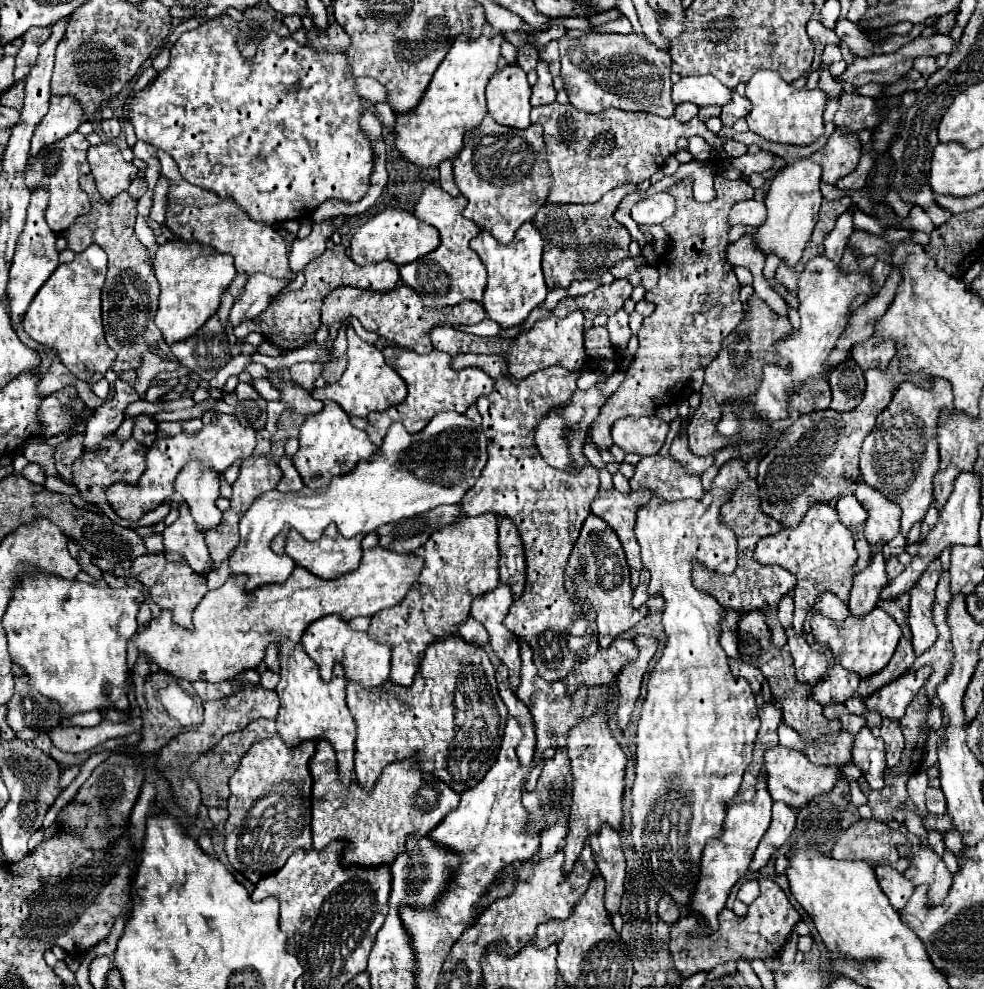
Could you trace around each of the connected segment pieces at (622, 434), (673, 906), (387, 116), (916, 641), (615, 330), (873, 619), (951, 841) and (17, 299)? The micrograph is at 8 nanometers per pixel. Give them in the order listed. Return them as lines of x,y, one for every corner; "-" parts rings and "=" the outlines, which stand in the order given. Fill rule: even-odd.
656,416
650,418
620,418
612,426
612,440
616,446
620,446
624,452
650,456
658,454
658,450
664,446
668,424
658,420
=
662,896
660,902
658,902
658,914
662,916
664,922
674,924
680,918
680,908
678,908
678,904
670,896
=
376,102
376,104
374,104
374,108
376,108
378,116
380,116
382,126
384,126
388,132
392,132
392,126
394,126
394,120
396,120
394,110
392,110
386,102
=
934,560
930,570
922,574
918,580
918,586
910,590
910,630
912,630
912,646
914,654
920,656
926,652
938,638
938,630
934,626
934,590
938,584
938,578
942,574
940,560
=
618,310
614,316
608,318
606,330
608,330
610,342
616,350
624,350
628,346
628,340
632,336
632,332
628,328
628,314
624,310
=
876,608
870,616
856,620
856,618
846,618
842,624
834,624
832,620
814,614
812,618
812,632
816,638
816,644
822,650
828,650
834,658
840,660
840,666
856,672
858,676
872,676
876,672
880,672
892,658
898,640
902,636
900,626
894,622
894,618
890,614
886,614
884,610
=
952,830
944,840
946,840
946,842
944,842
944,846
946,846
946,850
948,850
948,852
954,852
956,856
962,852
962,848
964,848
964,846
962,846
962,842
960,842
960,834
958,834
956,830
=
38,186
32,192
28,214
26,214
26,226
24,226
22,234
18,236
18,244
16,244
16,252
14,252
14,262
12,262
12,268
10,268
8,296
10,296
14,328
18,328
18,322
24,316
24,308
30,306
30,302
36,296
36,292
42,288
42,284
50,278
50,274
60,264
58,262
58,252
56,252
56,234
50,230
50,226
46,226
46,218
44,218
46,206
48,206
48,190
44,186

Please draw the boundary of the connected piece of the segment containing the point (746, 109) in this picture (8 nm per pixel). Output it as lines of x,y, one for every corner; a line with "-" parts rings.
732,92
732,102
730,102
730,104
726,104
726,106
722,108
720,120
722,120
722,124
724,124
724,126
728,126
728,128
730,128
736,120
740,120
740,118
748,116
748,114
750,114
750,110
752,110
750,100
748,100
748,98
744,98
744,96
738,96
736,92

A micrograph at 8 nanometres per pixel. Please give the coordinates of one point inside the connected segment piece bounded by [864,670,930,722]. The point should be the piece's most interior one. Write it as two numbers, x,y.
890,702

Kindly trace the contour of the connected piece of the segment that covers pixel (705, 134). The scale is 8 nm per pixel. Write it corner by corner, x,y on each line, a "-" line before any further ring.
546,104
532,108
532,124
544,128
544,142
548,164
552,170
554,186
548,202
590,204
598,202
606,192
648,180
668,156
676,154
678,138
702,136
712,148
720,148
726,138
710,132
704,122
694,116
690,122
680,124
676,118
662,118
654,114
626,114
618,108
604,110
602,114
586,114
572,104

